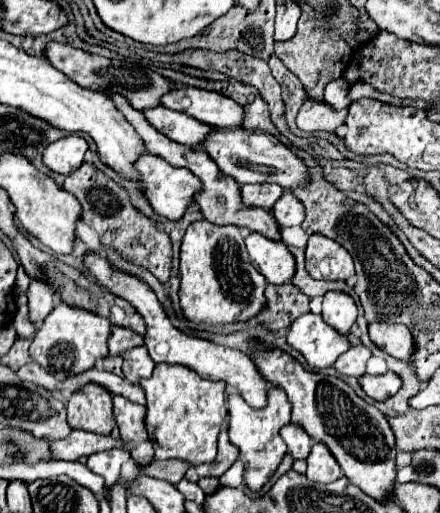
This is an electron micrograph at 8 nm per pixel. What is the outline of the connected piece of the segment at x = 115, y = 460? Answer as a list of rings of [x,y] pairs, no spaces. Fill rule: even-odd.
[[[117,447],[117,449],[111,449],[111,451],[103,451],[103,453],[93,453],[89,459],[87,459],[87,467],[93,471],[93,473],[99,473],[105,477],[105,485],[111,487],[117,479],[119,479],[119,471],[121,471],[121,465],[125,461],[131,459],[131,453],[123,447]]]

